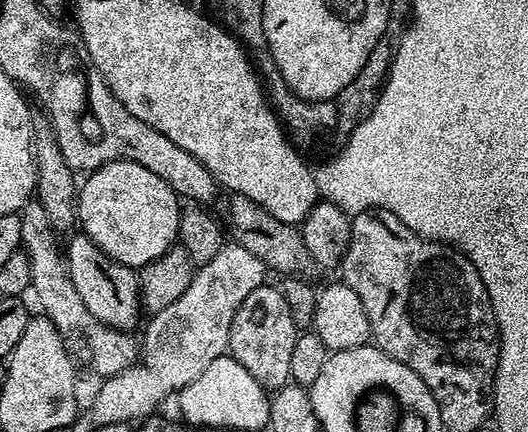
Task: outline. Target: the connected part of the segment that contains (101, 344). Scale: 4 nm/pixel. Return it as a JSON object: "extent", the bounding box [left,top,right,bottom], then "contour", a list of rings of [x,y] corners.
{"extent":[19,200,140,378],"contour":[[[30,200],[23,210],[19,211],[22,224],[20,245],[22,253],[30,260],[30,287],[31,293],[36,293],[40,301],[41,313],[49,318],[58,328],[65,341],[73,351],[85,356],[91,368],[99,377],[107,378],[116,375],[126,367],[133,365],[140,354],[139,341],[129,331],[111,329],[95,320],[90,310],[78,296],[78,288],[70,280],[68,264],[62,257],[62,246],[56,243],[57,231],[52,229],[49,218],[46,217],[46,208],[38,200]]]}

